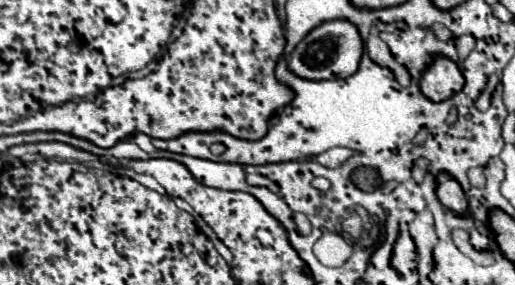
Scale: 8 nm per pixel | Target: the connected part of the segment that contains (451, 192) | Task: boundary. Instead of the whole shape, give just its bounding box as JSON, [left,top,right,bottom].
[436,175,468,215]

